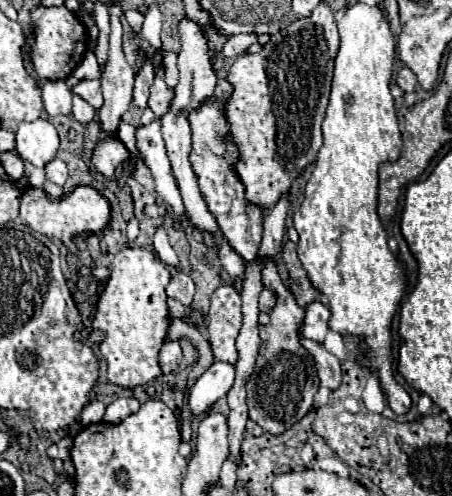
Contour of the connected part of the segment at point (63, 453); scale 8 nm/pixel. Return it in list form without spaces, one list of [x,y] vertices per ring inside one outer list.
[[[69,437],[62,438],[57,443],[51,445],[48,449],[47,454],[51,459],[60,459],[65,461],[70,458],[71,446],[73,440]]]

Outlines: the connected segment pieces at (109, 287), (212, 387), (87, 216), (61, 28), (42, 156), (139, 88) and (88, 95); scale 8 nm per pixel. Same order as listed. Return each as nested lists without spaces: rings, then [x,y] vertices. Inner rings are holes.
[[[159,228],[155,232],[153,242],[155,242],[155,254],[165,264],[145,248],[123,248],[121,252],[117,252],[109,266],[111,276],[97,300],[97,312],[93,316],[93,328],[105,334],[99,348],[107,360],[107,380],[109,384],[117,384],[123,388],[151,384],[161,374],[161,370],[173,372],[181,364],[179,340],[165,342],[167,328],[169,328],[167,296],[177,298],[183,306],[189,306],[195,294],[195,284],[187,274],[175,274],[171,278],[167,266],[173,266],[179,270],[179,258],[167,240],[165,228]],[[143,312],[147,312],[147,316],[141,316]],[[135,336],[139,336],[139,340],[135,340]]]
[[[213,362],[213,366],[193,384],[189,392],[189,408],[195,416],[205,414],[213,404],[227,396],[235,380],[235,368],[227,362]]]
[[[77,186],[67,198],[59,198],[59,200],[51,200],[41,188],[29,188],[23,192],[21,196],[21,220],[25,222],[25,226],[29,226],[31,230],[47,236],[47,238],[57,238],[65,244],[65,248],[71,254],[77,254],[77,246],[75,246],[75,238],[77,236],[91,236],[97,234],[99,230],[103,230],[109,222],[109,208],[107,208],[107,200],[91,186]]]
[[[35,6],[31,10],[31,24],[35,34],[35,44],[31,52],[31,62],[39,78],[45,80],[65,80],[83,62],[89,50],[89,34],[79,16],[65,6]]]
[[[43,118],[35,122],[21,122],[17,130],[17,154],[37,168],[51,162],[59,148],[59,134],[55,126]]]
[[[145,58],[143,68],[135,76],[135,88],[133,88],[133,104],[137,108],[147,108],[147,94],[153,84],[153,76],[155,76],[155,68],[151,64],[151,58]]]
[[[95,78],[95,80],[81,80],[79,86],[73,88],[73,94],[81,96],[83,100],[87,100],[91,106],[95,106],[99,110],[103,106],[103,96],[101,96],[99,88],[101,88],[99,78]]]

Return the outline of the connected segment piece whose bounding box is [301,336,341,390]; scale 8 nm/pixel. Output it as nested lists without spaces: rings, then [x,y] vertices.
[[[301,336],[301,346],[313,356],[315,366],[317,366],[317,374],[321,378],[321,386],[329,388],[329,390],[337,390],[341,384],[341,362],[337,356],[329,354],[323,344],[315,344],[313,340],[307,340]]]

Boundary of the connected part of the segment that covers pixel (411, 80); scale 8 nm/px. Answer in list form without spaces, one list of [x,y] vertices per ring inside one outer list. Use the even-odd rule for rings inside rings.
[[[401,68],[399,70],[399,74],[397,74],[397,84],[399,84],[399,88],[403,90],[403,92],[413,92],[415,90],[415,86],[417,86],[417,78],[415,78],[415,74],[411,72],[411,68]]]

